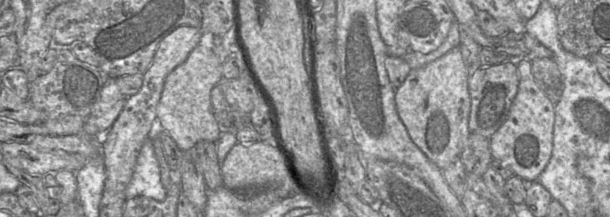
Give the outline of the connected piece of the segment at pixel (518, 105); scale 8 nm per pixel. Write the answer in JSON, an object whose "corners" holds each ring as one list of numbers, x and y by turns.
{"corners":[[521,60,517,64,519,86,504,124,490,138,490,150,493,161,503,168,509,168,514,175,527,183,536,182,550,161,553,150,553,131,555,122,555,105,536,84,531,68,531,61]]}

